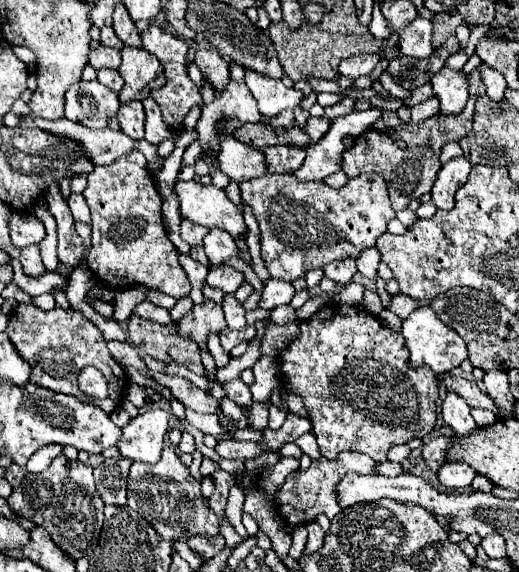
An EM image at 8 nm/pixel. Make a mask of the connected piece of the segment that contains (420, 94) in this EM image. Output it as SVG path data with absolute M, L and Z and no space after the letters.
M430 83L425 84L412 92L412 95L406 99L399 99L404 106L414 106L418 103L429 99L432 94L432 86Z

